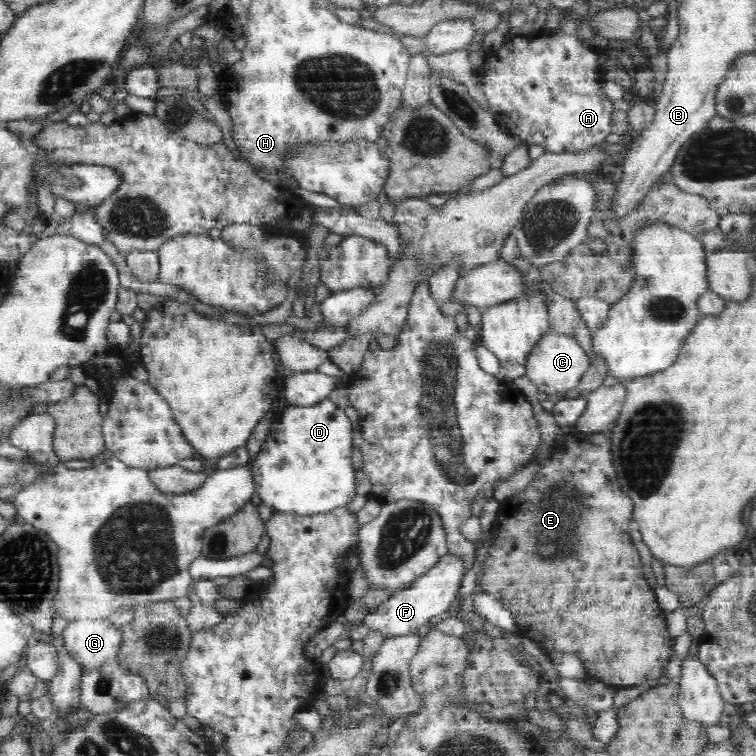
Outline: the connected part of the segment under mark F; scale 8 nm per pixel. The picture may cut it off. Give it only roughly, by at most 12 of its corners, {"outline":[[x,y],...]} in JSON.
{"outline":[[444,555],[363,620],[385,638],[455,608],[467,571]]}

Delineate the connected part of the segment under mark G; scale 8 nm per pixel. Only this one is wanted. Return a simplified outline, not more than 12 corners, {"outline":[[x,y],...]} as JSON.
{"outline":[[70,620],[61,636],[85,672],[117,661],[121,629]]}

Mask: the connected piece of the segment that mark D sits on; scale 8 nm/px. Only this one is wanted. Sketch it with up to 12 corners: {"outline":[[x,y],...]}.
{"outline":[[326,399],[289,406],[253,462],[274,512],[356,492],[352,424]]}

